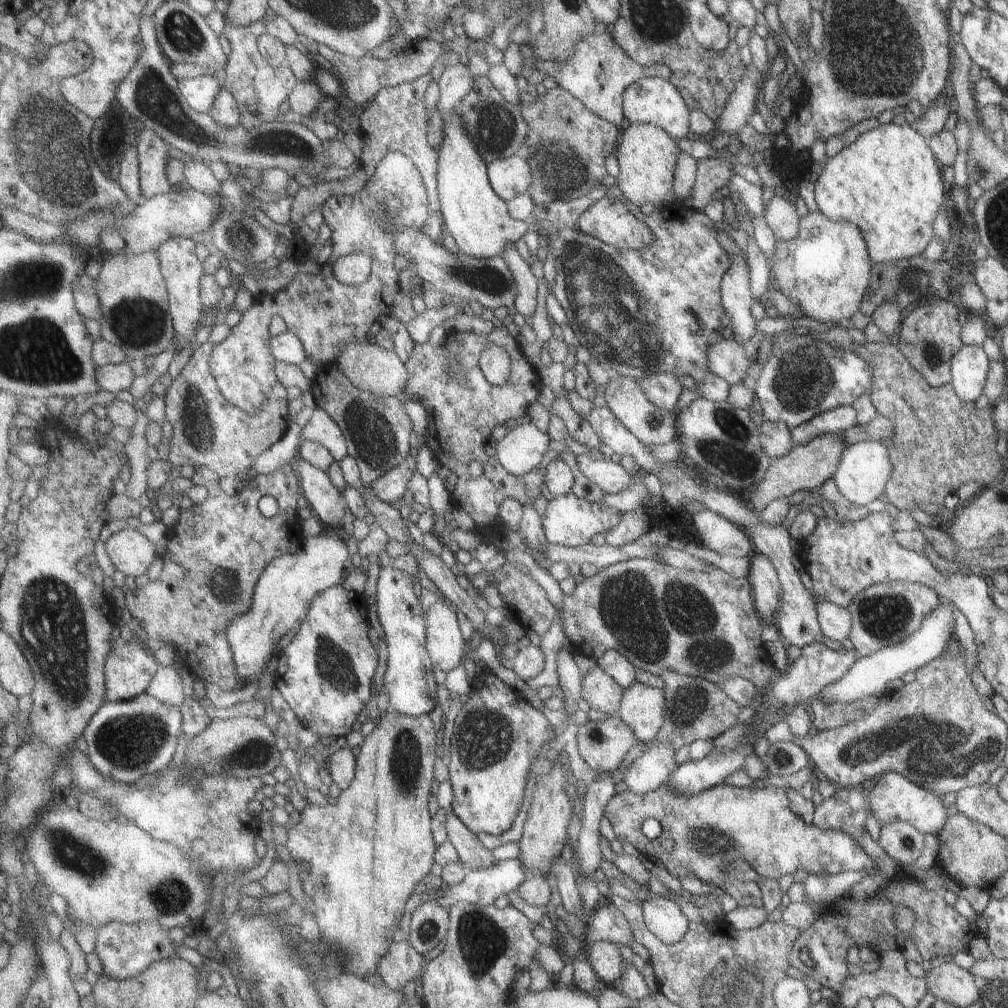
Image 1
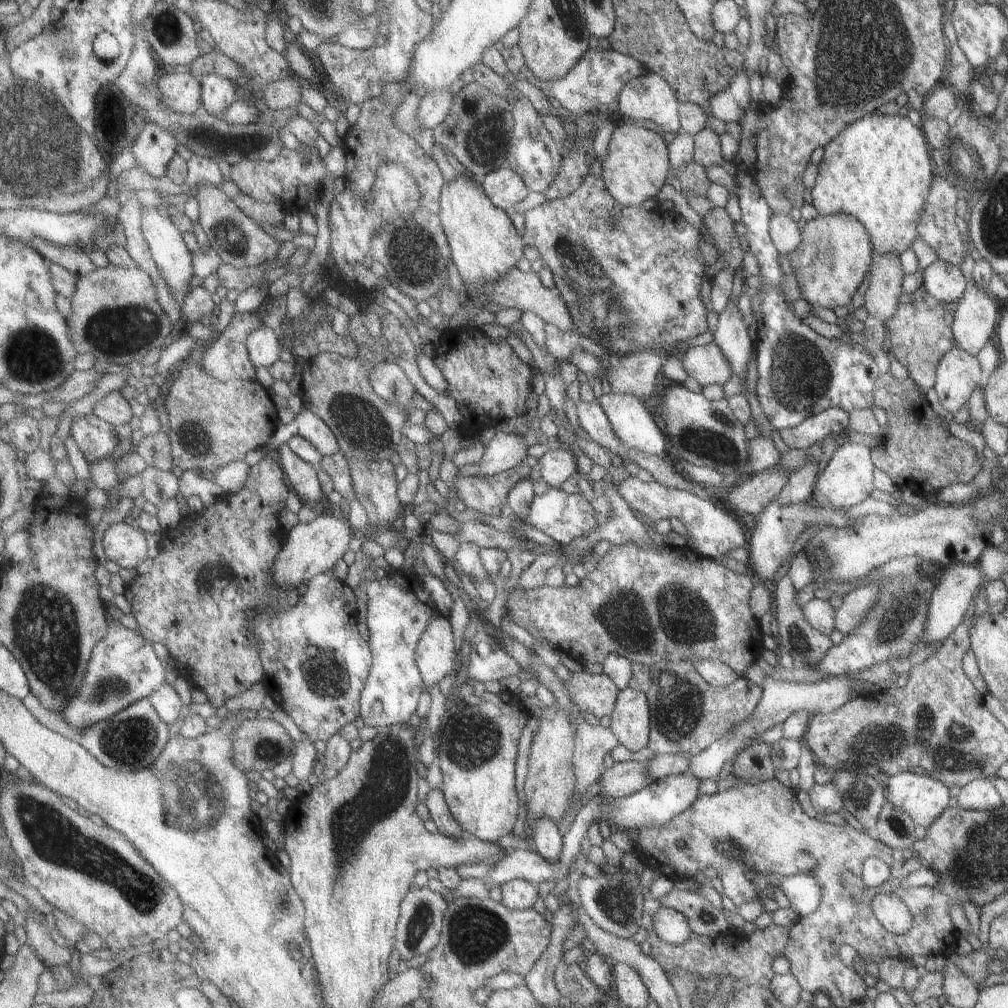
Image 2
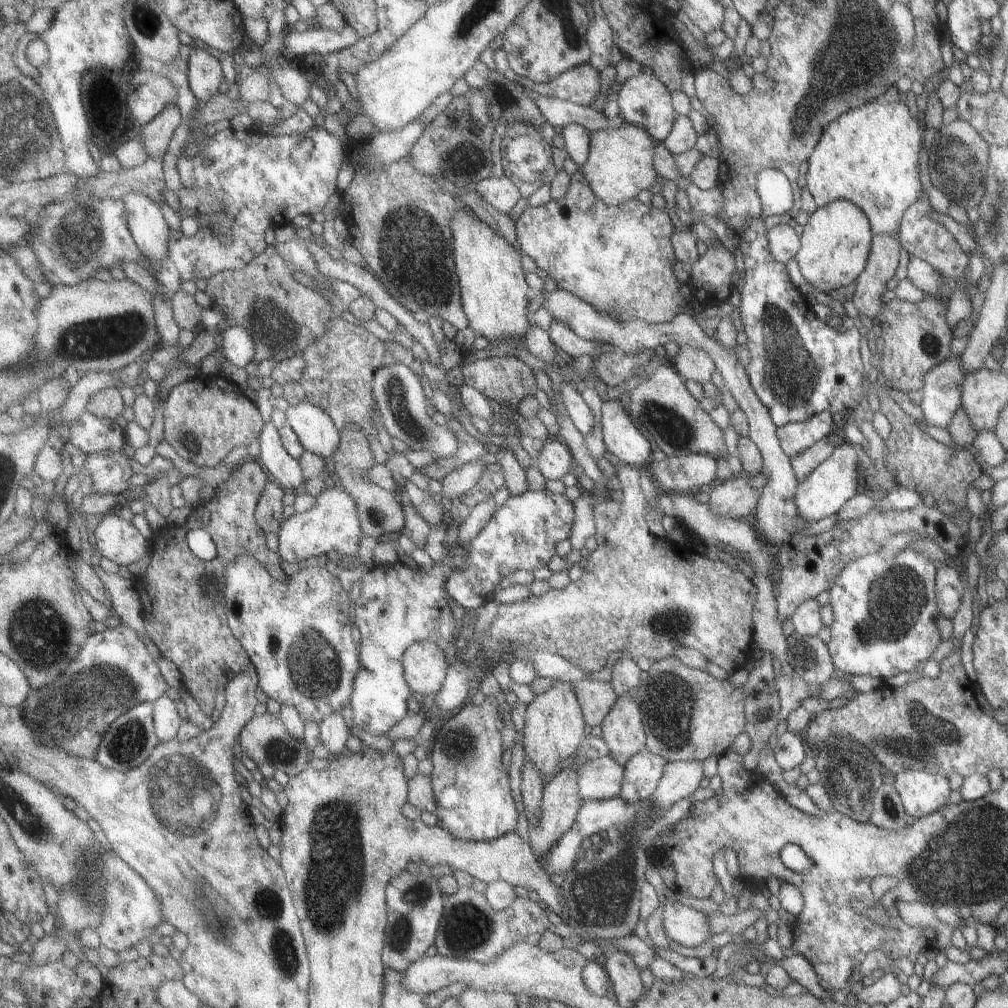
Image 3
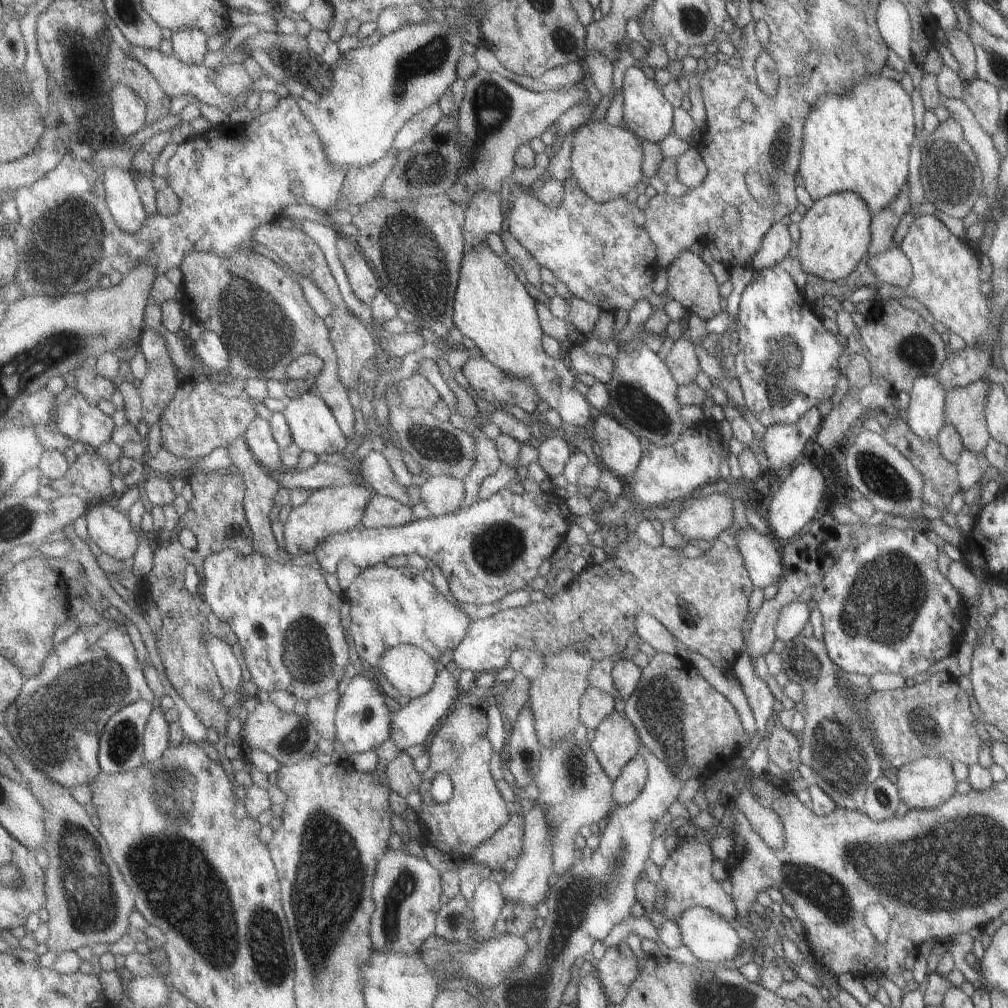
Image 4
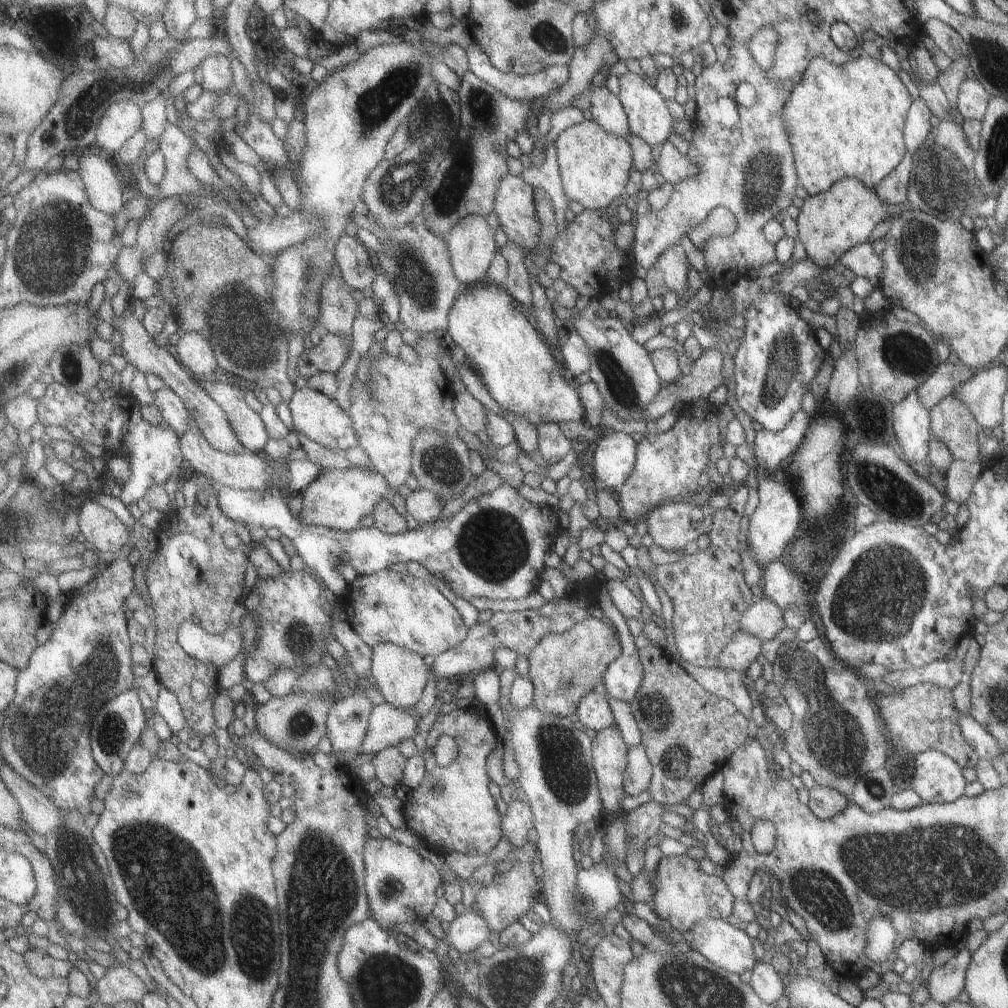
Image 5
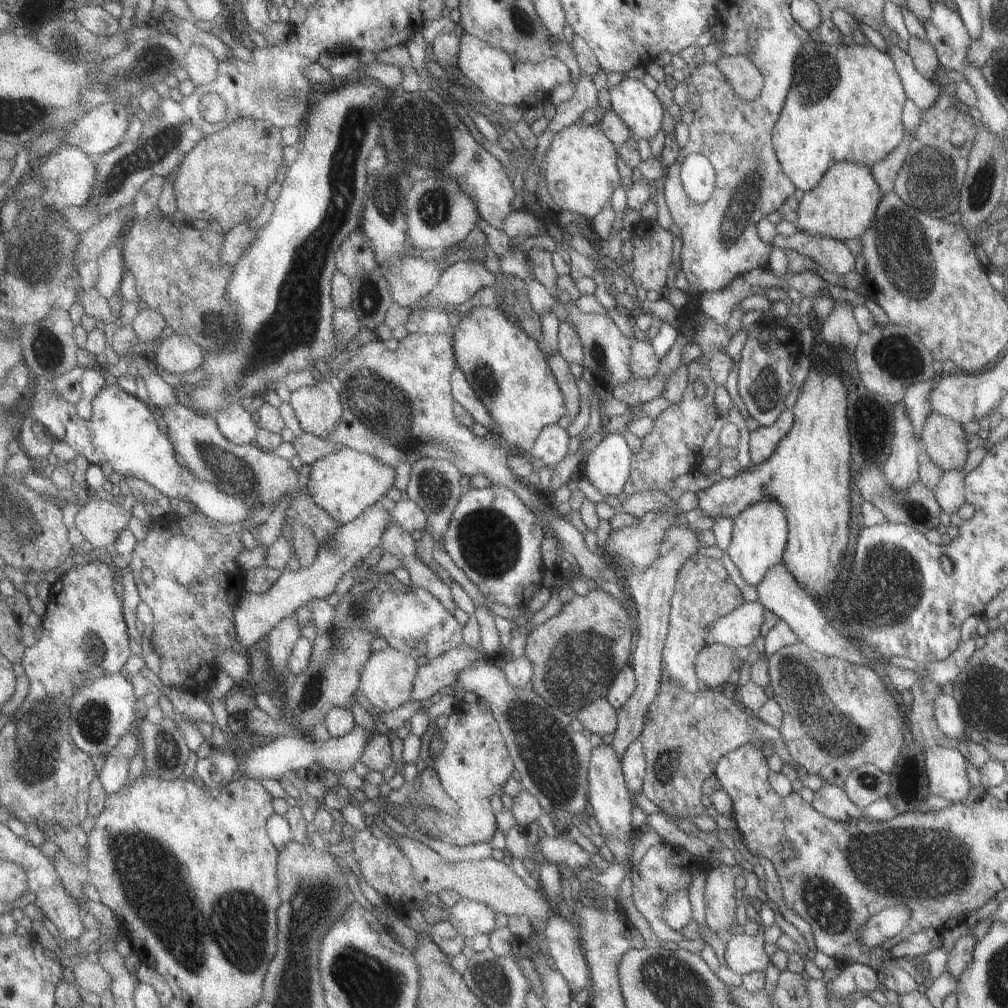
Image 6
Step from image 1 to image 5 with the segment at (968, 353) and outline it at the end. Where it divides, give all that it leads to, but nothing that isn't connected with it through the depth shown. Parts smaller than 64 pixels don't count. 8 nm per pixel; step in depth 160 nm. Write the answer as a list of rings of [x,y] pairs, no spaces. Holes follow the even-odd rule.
[[[909,392],[899,402],[893,404],[894,439],[899,446],[899,455],[909,466],[926,459],[931,440],[929,432],[929,410],[919,404],[915,392]]]

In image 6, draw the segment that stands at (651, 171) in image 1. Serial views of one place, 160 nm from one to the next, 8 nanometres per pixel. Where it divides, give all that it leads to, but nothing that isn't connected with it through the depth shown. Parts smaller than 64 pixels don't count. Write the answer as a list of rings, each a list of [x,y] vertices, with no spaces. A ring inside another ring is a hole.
[[[575,122],[561,132],[555,134],[547,154],[545,154],[545,180],[548,193],[553,202],[561,209],[576,212],[591,220],[595,218],[603,206],[610,202],[613,192],[619,190],[621,184],[621,174],[619,174],[619,146],[613,144],[603,133],[599,122],[587,126],[583,122]]]

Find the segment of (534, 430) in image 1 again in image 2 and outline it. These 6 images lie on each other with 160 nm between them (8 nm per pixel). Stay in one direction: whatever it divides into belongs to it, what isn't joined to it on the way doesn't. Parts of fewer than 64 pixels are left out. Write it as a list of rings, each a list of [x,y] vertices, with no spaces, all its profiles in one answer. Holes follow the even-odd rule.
[[[497,429],[477,463],[479,465],[477,476],[496,475],[498,472],[521,465],[528,456],[527,450],[529,446],[521,441],[518,432],[505,433]]]

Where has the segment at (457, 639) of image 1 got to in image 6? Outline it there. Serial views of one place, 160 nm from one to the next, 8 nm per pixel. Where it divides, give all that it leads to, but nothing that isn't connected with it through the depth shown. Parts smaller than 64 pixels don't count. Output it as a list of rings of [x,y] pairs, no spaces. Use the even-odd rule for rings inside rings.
[[[389,646],[385,650],[373,652],[371,658],[367,660],[361,672],[359,691],[376,712],[395,710],[411,701],[417,672],[420,672],[420,667],[415,658]]]

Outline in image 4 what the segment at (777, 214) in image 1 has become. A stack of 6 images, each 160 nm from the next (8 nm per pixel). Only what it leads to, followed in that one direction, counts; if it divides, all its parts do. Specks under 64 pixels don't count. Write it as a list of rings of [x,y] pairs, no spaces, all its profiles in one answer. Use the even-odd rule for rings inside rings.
[[[779,221],[769,226],[761,240],[761,248],[755,254],[750,267],[756,272],[765,267],[773,267],[785,254],[794,253],[795,245],[791,242],[787,227]]]

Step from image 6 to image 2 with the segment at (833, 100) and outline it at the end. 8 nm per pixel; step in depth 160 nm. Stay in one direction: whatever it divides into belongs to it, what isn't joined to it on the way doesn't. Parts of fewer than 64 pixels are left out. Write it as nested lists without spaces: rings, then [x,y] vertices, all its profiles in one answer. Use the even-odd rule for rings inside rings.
[[[868,112],[860,119],[849,123],[825,146],[817,175],[811,188],[812,205],[819,215],[845,214],[857,219],[868,232],[873,255],[901,252],[910,248],[916,240],[917,223],[924,210],[934,174],[930,148],[919,126],[913,125],[905,115],[872,116]]]

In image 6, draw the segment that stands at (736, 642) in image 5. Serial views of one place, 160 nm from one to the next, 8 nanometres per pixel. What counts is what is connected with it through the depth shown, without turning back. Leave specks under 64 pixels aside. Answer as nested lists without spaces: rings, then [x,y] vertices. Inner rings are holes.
[[[721,644],[707,645],[697,656],[695,670],[702,687],[719,689],[735,672],[735,648]]]

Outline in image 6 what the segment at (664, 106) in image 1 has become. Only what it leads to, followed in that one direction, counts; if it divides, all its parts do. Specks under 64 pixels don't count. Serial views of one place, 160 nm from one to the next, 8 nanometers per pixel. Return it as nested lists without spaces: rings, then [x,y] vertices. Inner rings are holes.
[[[624,76],[616,86],[609,87],[611,108],[630,128],[633,138],[649,141],[661,132],[666,108],[656,92],[651,92],[641,80]]]

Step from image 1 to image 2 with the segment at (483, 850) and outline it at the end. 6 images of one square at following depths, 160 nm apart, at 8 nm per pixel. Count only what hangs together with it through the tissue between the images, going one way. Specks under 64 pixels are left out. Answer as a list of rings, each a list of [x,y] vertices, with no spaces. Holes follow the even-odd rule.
[[[431,788],[423,802],[427,806],[430,816],[436,823],[438,830],[444,835],[447,837],[461,837],[463,834],[467,834],[449,810],[441,789]]]

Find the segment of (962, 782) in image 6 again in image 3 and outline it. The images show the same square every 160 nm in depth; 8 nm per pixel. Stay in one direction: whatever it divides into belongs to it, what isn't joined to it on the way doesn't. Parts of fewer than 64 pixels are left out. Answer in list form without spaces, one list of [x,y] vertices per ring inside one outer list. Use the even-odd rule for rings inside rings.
[[[907,768],[893,778],[902,808],[912,819],[936,812],[948,802],[948,778],[927,769]]]

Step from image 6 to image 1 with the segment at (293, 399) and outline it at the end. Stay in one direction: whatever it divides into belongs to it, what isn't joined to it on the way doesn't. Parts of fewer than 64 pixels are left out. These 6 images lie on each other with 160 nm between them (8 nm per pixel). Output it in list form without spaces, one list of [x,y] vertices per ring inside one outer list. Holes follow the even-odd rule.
[[[325,409],[314,410],[311,419],[301,430],[301,439],[326,446],[333,453],[336,462],[340,462],[350,454],[344,430]]]

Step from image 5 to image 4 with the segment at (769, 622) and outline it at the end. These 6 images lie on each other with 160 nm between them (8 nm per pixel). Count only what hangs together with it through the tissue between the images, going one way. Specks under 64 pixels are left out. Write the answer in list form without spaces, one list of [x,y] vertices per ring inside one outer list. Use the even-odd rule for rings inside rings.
[[[792,601],[785,604],[775,618],[775,626],[773,626],[775,639],[788,642],[796,638],[803,626],[807,624],[809,614],[810,611],[805,602]]]

